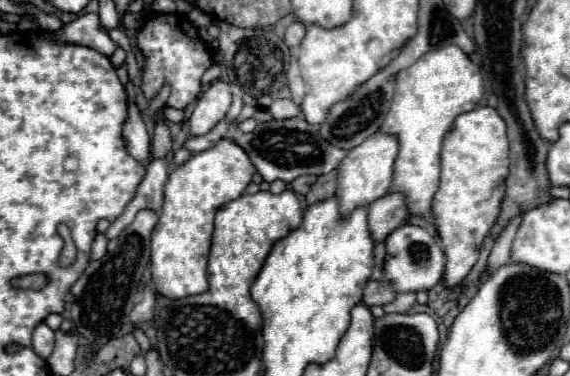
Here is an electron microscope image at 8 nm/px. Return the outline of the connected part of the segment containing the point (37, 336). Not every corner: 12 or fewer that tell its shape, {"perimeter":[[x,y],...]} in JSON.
{"perimeter":[[40,322],[32,334],[32,350],[48,360],[54,330]]}

